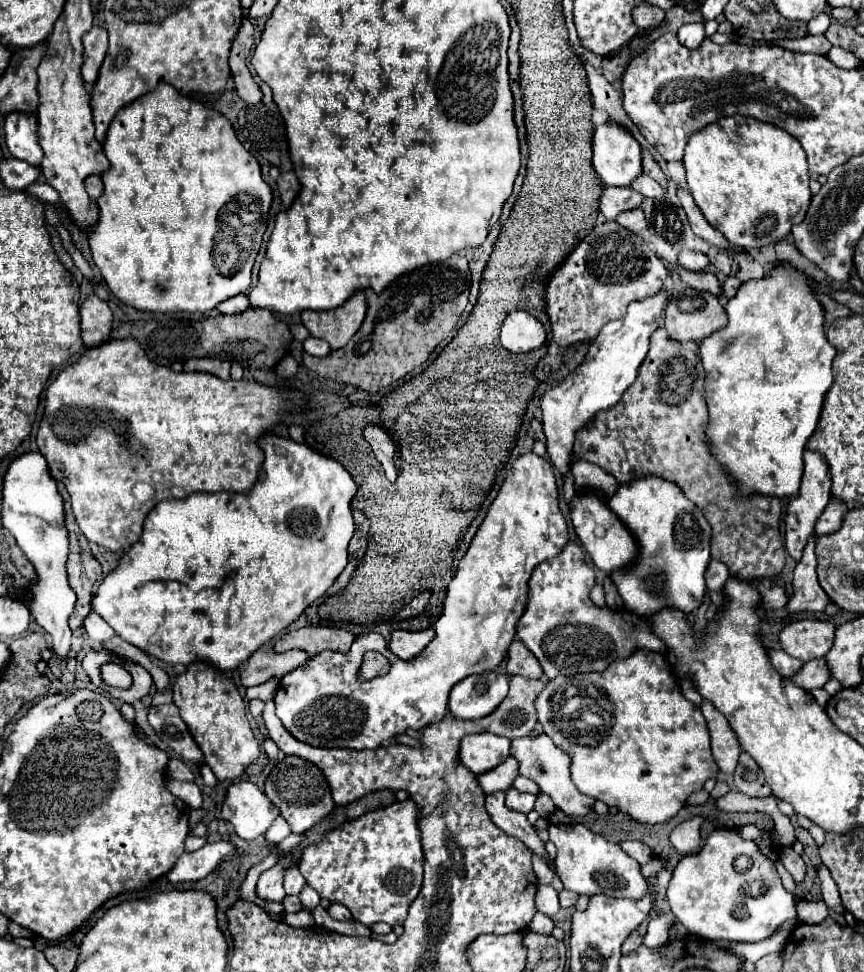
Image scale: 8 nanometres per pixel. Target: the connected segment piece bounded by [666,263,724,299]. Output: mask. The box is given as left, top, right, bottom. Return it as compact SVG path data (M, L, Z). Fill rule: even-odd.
M666 263L666 267L672 267L690 287L694 287L698 291L708 291L718 299L724 297L722 295L722 285L718 283L718 277L712 271L686 271L686 269L678 267L678 263L676 265L668 265Z

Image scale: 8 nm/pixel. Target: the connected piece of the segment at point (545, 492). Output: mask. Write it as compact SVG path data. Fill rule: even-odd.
M534 453L518 457L510 469L510 475L502 483L498 497L494 499L482 525L478 527L466 555L458 563L456 577L448 585L444 611L434 623L436 637L428 643L428 647L414 659L402 661L396 655L390 655L390 649L380 633L362 633L356 637L348 653L322 651L298 669L284 675L274 697L276 715L296 739L308 745L348 749L376 749L394 735L404 733L408 727L422 729L430 723L442 721L446 715L450 689L470 675L492 671L506 657L506 651L516 635L516 623L526 607L528 579L534 567L552 559L554 555L560 555L568 543L570 533L566 519L558 507L558 487L550 463ZM366 651L382 653L390 661L390 671L382 677L360 681L358 671L362 665L362 655Z

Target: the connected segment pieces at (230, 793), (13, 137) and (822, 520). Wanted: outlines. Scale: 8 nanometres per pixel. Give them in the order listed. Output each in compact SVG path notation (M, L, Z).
M248 781L232 783L222 801L222 819L232 823L236 835L246 841L264 835L278 815L280 811L266 799L264 791Z
M8 113L4 123L8 151L26 163L40 165L42 147L38 143L38 115L36 113Z
M830 497L830 503L826 505L824 513L822 513L822 515L818 517L818 521L816 521L814 533L816 533L816 535L828 535L828 533L838 531L840 525L842 525L842 519L844 519L844 515L846 515L846 511L848 511L848 505L846 505L842 499Z

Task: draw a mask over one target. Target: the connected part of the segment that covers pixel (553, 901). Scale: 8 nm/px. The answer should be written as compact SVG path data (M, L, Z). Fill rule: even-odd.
M538 885L536 893L536 909L548 917L556 915L560 911L558 903L558 891L552 885Z

